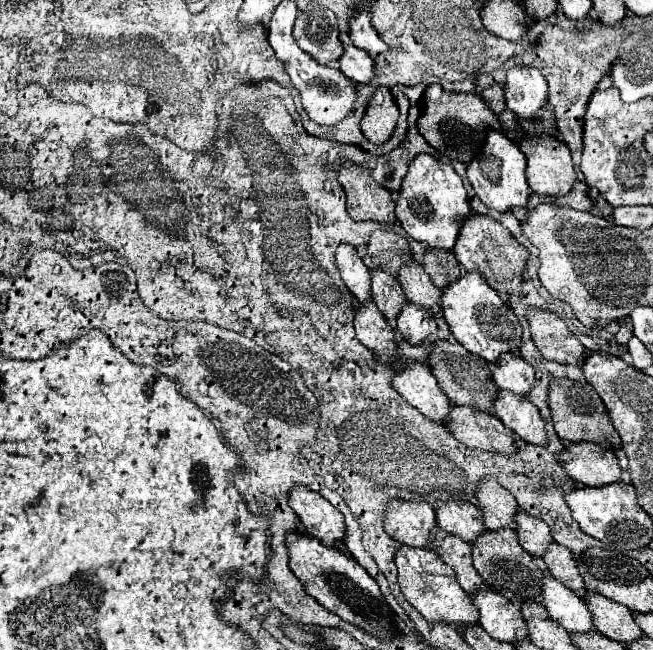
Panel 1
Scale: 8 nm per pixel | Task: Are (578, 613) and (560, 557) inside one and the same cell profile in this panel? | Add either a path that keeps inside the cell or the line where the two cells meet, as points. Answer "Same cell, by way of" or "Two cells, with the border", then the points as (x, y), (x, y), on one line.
Two cells, with the border (548, 571), (551, 572), (551, 575), (560, 584), (570, 588), (576, 596), (584, 599)

